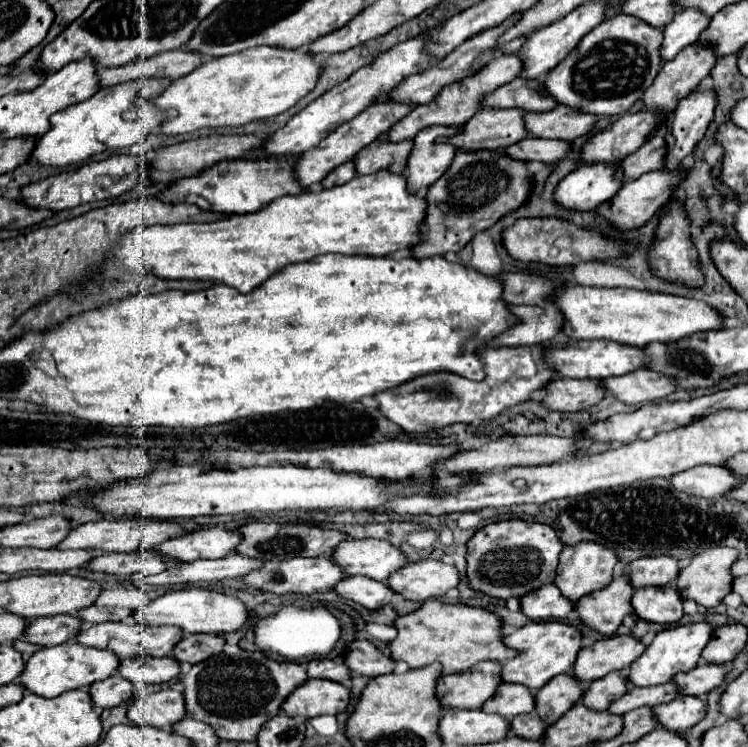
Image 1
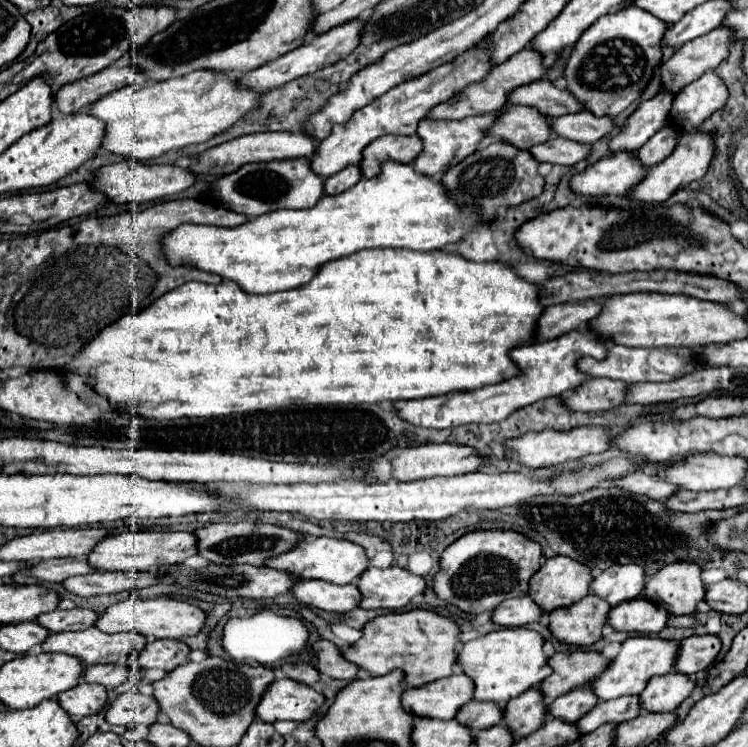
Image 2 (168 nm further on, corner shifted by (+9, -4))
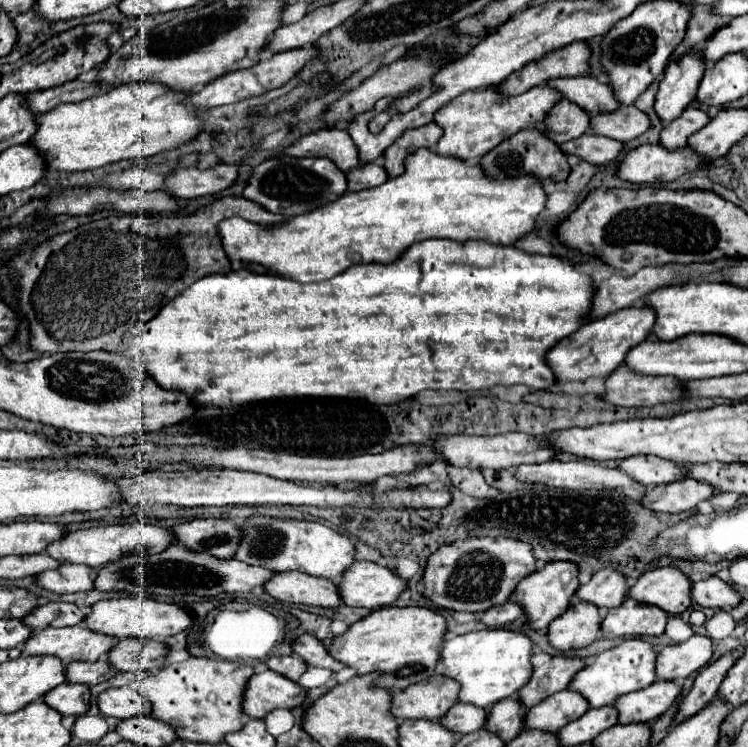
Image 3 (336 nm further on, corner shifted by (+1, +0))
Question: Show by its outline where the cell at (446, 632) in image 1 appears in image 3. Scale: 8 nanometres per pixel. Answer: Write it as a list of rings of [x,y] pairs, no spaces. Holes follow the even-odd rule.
[[[382,607],[352,623],[348,631],[334,637],[326,649],[336,661],[344,663],[346,667],[354,667],[358,675],[380,671],[376,685],[392,691],[420,683],[434,673],[444,631],[444,617],[426,607]]]

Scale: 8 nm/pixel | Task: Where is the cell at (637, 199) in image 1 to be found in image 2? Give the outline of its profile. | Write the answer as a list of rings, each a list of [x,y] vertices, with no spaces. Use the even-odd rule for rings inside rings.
[[[700,131],[690,133],[690,135],[684,135],[684,137],[678,141],[678,145],[676,145],[676,149],[672,151],[672,155],[670,155],[668,159],[664,159],[662,163],[658,163],[656,167],[648,169],[646,177],[644,177],[638,185],[634,185],[634,187],[628,191],[626,197],[628,197],[630,201],[652,203],[652,205],[664,203],[674,191],[680,191],[680,189],[684,189],[686,185],[690,185],[692,181],[700,179],[700,177],[706,173],[712,157],[714,157],[714,143],[712,143],[710,135],[700,133]]]

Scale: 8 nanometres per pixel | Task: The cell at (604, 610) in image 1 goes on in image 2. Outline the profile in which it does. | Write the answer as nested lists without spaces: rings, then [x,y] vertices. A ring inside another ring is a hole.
[[[590,593],[570,607],[554,609],[550,613],[550,631],[562,643],[590,647],[602,637],[610,609],[604,599]]]

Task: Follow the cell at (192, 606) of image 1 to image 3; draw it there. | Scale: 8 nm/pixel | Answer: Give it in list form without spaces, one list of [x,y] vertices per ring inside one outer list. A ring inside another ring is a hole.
[[[141,595],[123,596],[111,598],[108,601],[96,601],[92,605],[92,611],[84,617],[84,625],[94,631],[102,633],[114,639],[124,639],[124,637],[138,637],[138,639],[156,639],[164,641],[170,635],[176,635],[184,631],[190,625],[190,615],[180,609],[178,605],[170,603],[160,603],[151,598],[143,598]]]

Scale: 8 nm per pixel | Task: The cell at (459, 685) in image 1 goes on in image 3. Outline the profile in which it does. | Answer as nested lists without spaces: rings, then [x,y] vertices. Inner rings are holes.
[[[432,675],[422,683],[414,683],[414,685],[406,687],[404,691],[392,691],[390,713],[396,715],[396,721],[402,721],[402,719],[432,719],[432,721],[436,721],[458,701],[456,691],[460,691],[460,687],[456,687],[456,683],[452,683],[450,679],[444,679],[444,675]]]

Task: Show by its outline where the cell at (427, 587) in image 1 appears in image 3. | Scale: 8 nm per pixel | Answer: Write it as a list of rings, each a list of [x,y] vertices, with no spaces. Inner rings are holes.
[[[354,561],[338,583],[338,593],[348,607],[380,609],[392,605],[406,589],[406,581],[400,579],[388,567],[380,567],[370,561]]]

